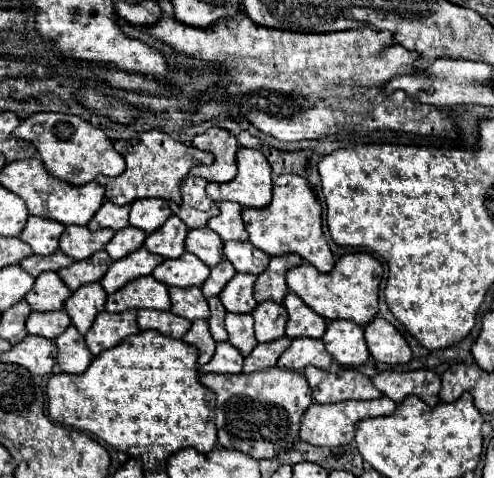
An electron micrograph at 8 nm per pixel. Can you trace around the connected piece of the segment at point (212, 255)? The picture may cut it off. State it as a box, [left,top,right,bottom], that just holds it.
[186,227,224,267]

